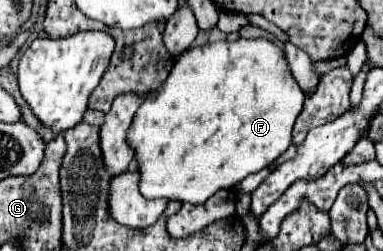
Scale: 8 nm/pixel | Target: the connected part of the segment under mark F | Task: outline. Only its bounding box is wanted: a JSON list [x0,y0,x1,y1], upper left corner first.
[127,37,305,205]

